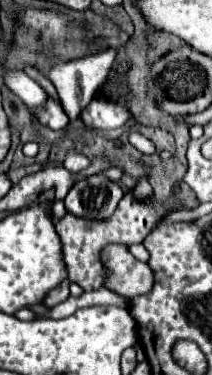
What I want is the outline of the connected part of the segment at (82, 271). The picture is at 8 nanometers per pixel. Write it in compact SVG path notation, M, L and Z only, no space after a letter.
M126 194L122 198L122 202L118 204L118 210L114 212L114 218L110 218L110 222L90 222L90 220L84 220L84 218L74 218L72 214L66 214L62 220L54 218L58 236L62 238L62 246L64 246L64 258L66 258L66 264L68 264L68 280L62 286L50 290L50 294L46 294L46 306L52 308L52 306L64 302L70 296L70 290L68 290L70 282L80 284L86 292L104 288L108 268L102 260L102 250L110 244L132 246L132 244L142 242L146 238L146 234L150 234L156 228L158 220L164 212L166 212L166 208L160 206L158 200L136 202L132 194Z

